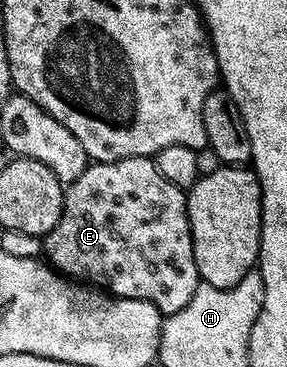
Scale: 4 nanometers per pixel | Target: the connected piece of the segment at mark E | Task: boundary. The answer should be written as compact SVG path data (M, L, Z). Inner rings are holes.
M150 157L88 164L87 170L66 186L61 215L42 242L46 260L64 277L117 297L148 301L164 315L181 311L201 283L193 259L187 194L169 183Z

